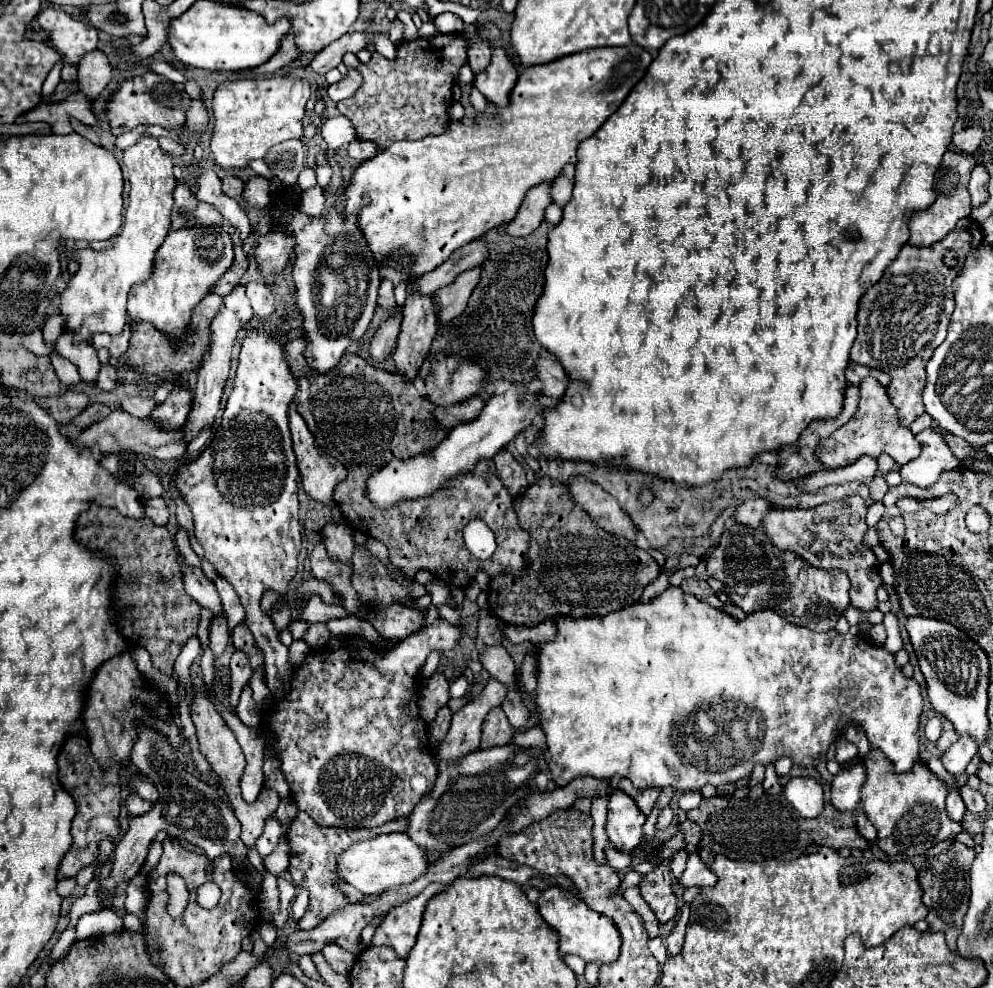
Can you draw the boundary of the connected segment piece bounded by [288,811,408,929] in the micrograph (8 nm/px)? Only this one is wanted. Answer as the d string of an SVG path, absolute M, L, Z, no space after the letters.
M298 813L298 817L292 821L290 833L288 833L288 843L290 843L290 877L292 882L310 893L310 905L306 915L300 919L298 927L300 929L314 929L318 927L334 909L340 909L348 905L348 899L342 895L342 890L334 886L333 882L340 881L336 873L336 857L342 853L342 849L348 849L354 841L364 841L370 837L376 837L380 833L390 833L390 831L402 831L408 828L408 819L394 819L376 827L376 829L334 829L334 827L320 827L316 825L306 813Z

